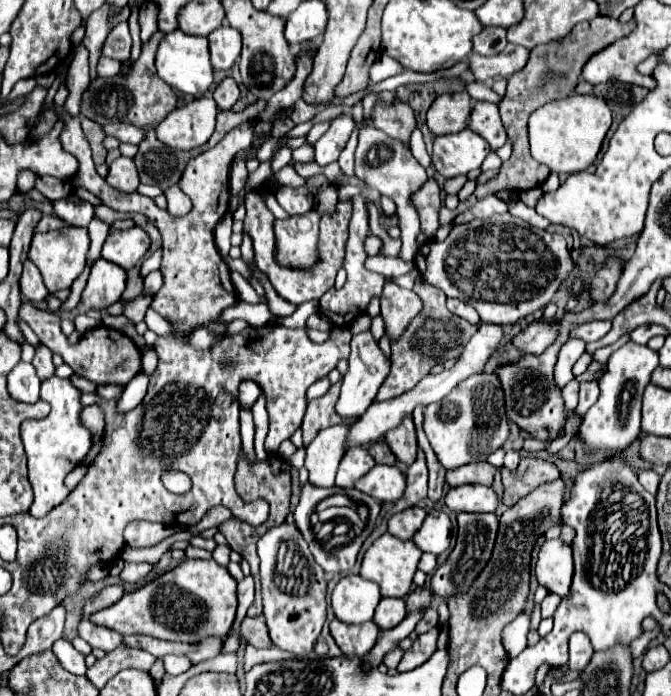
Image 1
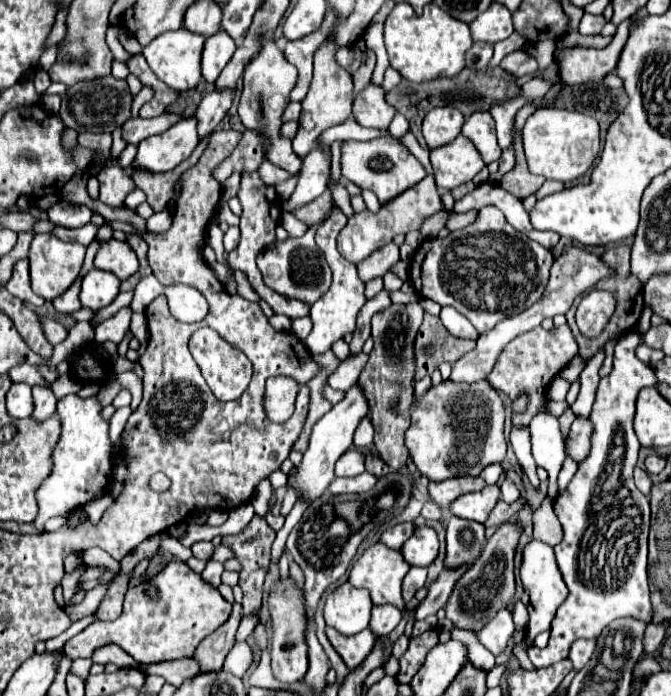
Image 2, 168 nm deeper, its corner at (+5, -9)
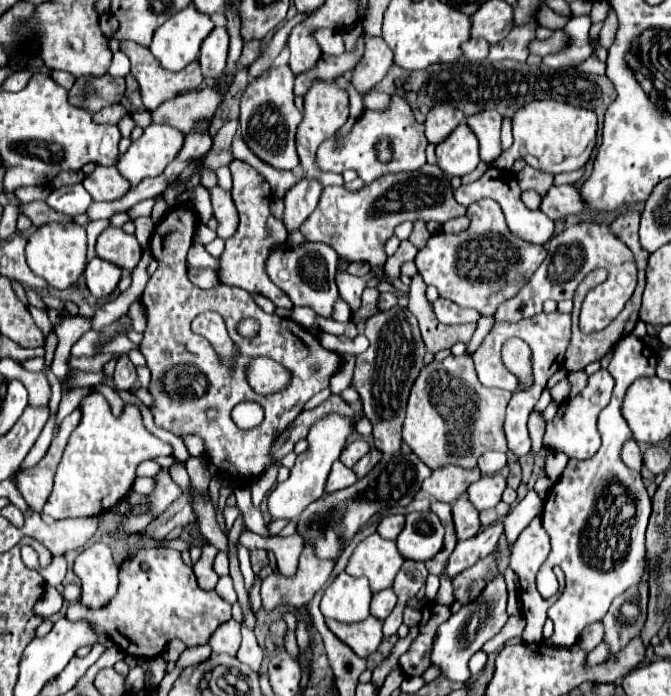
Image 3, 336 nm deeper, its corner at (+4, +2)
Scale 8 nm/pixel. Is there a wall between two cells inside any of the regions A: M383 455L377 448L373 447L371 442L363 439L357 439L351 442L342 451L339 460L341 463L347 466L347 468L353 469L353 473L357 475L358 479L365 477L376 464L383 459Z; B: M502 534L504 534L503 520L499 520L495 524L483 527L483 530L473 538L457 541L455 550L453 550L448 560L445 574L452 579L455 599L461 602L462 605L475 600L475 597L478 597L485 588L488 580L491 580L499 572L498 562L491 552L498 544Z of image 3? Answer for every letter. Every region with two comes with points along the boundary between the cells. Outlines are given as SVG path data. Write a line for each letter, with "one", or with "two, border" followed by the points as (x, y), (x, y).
A: two, border (372, 445), (370, 450), (351, 468)
B: two, border (490, 555), (478, 559), (461, 570), (452, 579)

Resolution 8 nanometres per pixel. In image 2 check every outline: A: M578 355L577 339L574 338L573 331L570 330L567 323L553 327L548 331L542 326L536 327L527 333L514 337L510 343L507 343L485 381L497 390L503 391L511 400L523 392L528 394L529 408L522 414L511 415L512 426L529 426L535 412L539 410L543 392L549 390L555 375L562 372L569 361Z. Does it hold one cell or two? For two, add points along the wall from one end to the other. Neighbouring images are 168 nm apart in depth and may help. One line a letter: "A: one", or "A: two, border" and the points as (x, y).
A: one

